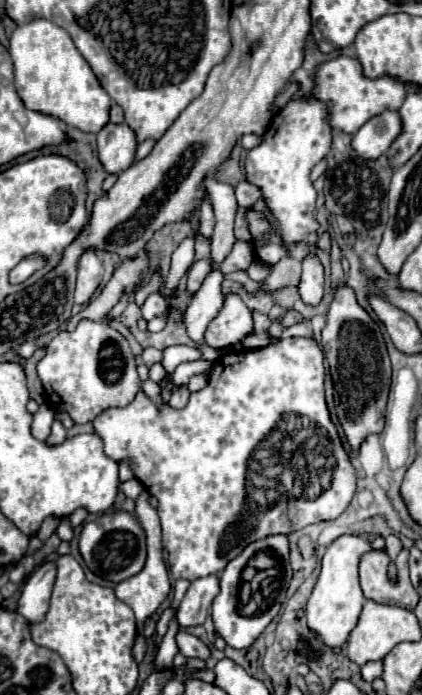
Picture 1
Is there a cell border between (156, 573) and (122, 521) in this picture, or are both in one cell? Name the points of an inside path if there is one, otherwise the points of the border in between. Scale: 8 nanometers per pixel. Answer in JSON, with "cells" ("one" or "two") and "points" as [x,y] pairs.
{"cells":"two","points":[[116,584],[138,574],[144,568],[147,560],[145,532],[133,514]]}

